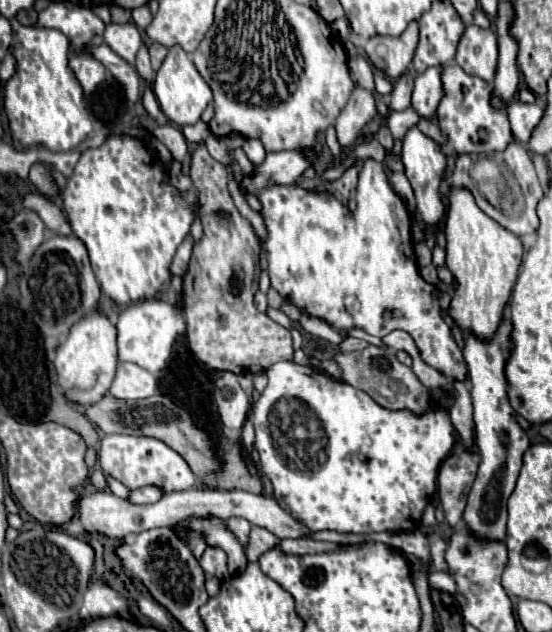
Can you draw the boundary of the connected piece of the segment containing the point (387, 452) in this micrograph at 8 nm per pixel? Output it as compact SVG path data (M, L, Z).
M277 362L267 370L267 376L269 376L269 384L261 392L259 400L253 404L253 424L255 424L255 432L257 432L255 448L259 452L261 468L263 468L263 474L273 484L273 498L277 500L277 504L287 514L291 514L295 520L305 524L311 532L315 532L315 530L333 530L333 532L339 532L339 534L371 534L371 532L397 532L397 530L407 530L409 532L409 530L417 530L423 508L429 502L431 494L435 492L439 464L443 462L443 458L453 448L453 424L451 424L449 414L445 410L437 408L435 404L431 404L429 412L419 416L419 418L415 418L413 414L407 414L407 410L399 410L399 412L383 410L363 390L357 390L357 388L345 384L345 382L333 380L333 378L325 376L323 372L319 372L313 366L299 366L299 364L293 364L293 362Z

